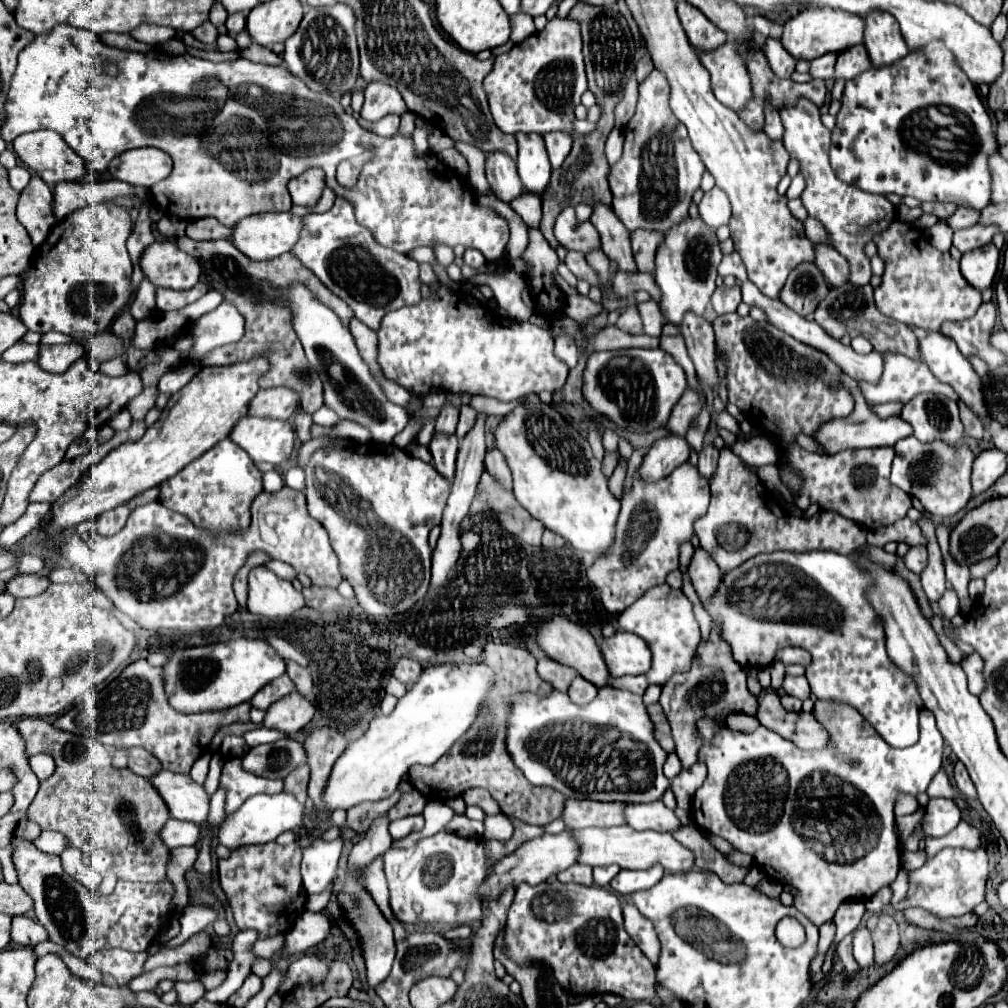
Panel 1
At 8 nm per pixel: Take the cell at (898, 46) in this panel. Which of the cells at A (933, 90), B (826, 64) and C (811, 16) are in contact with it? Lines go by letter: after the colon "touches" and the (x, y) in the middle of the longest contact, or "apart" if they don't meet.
A: touches (892, 62)
B: apart
C: touches (863, 30)

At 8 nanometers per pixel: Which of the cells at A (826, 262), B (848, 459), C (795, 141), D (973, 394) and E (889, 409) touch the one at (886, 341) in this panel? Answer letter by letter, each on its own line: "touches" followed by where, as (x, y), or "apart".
A: touches (839, 286)
B: apart
C: touches (857, 284)
D: touches (919, 349)
E: apart

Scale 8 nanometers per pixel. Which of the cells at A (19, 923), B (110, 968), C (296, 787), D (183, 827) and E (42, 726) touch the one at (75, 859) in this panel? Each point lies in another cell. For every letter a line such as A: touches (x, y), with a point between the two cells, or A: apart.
A: apart
B: apart
C: apart
D: apart
E: touches (77, 849)

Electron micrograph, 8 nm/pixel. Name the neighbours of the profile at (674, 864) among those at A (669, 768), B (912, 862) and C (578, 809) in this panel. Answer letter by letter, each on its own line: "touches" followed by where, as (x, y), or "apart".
A: apart
B: apart
C: touches (598, 826)

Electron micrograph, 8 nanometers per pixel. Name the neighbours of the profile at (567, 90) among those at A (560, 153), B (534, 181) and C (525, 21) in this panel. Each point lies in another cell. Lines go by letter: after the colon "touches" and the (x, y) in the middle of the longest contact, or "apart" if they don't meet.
A: touches (558, 131)
B: touches (528, 133)
C: touches (524, 39)

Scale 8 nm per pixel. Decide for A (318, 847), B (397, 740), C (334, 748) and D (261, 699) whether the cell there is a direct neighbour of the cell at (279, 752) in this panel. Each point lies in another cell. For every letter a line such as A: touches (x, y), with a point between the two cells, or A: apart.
A: apart
B: apart
C: touches (306, 752)
D: apart

